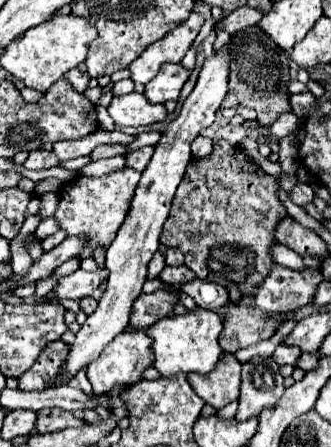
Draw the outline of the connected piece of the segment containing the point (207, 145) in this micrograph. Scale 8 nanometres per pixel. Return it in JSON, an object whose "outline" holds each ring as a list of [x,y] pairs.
{"outline":[[[198,135],[192,141],[192,155],[194,157],[204,157],[204,155],[210,155],[210,153],[212,153],[212,139]]]}

